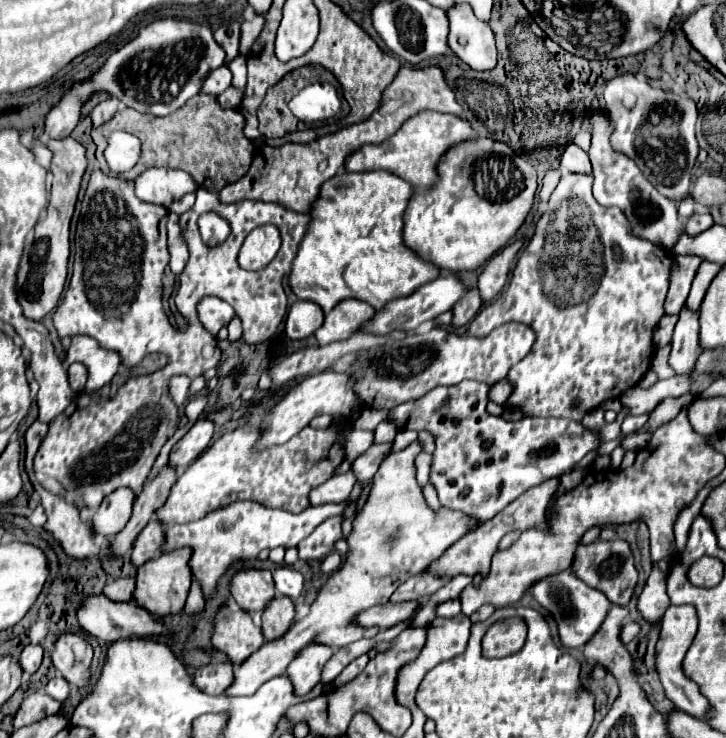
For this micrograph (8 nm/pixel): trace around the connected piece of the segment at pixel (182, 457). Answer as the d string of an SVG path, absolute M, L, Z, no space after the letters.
M208 419L196 421L188 429L188 433L172 447L169 464L172 467L186 469L194 459L198 459L198 455L204 453L204 449L208 447L212 435L214 435L214 423L212 421L208 421Z

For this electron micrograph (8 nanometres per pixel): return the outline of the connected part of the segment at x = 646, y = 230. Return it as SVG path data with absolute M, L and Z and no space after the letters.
M592 109L588 115L588 121L592 125L592 145L590 145L588 155L592 161L592 169L594 169L594 197L598 199L598 203L620 207L624 215L628 215L634 235L640 235L656 245L676 243L676 239L682 233L682 219L678 215L678 203L658 193L658 189L648 179L644 179L644 173L640 171L640 167L628 155L614 151L610 143L614 123L610 121L604 109Z

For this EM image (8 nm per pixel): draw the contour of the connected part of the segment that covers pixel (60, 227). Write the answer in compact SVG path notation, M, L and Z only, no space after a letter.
M66 137L60 141L48 141L46 145L54 153L52 157L54 181L52 181L48 215L44 221L36 223L34 243L28 255L28 269L18 271L18 279L16 279L18 303L24 309L24 317L32 321L40 321L44 315L48 315L58 305L60 295L64 291L66 277L68 277L68 257L70 257L70 221L72 221L80 181L88 167L86 149L76 139Z

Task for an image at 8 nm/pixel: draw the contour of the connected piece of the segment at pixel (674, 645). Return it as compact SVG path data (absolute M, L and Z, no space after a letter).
M672 605L668 607L668 611L664 613L664 621L662 621L662 633L658 639L658 663L660 663L660 681L666 689L666 697L684 713L694 715L698 719L704 719L704 711L708 711L708 699L704 699L704 695L700 695L700 689L696 687L696 683L692 683L690 679L686 679L684 671L682 671L682 659L696 635L698 629L698 617L696 617L696 609L692 605Z

